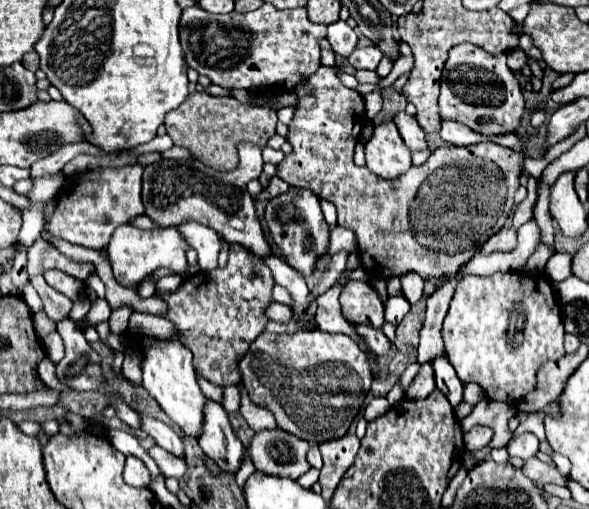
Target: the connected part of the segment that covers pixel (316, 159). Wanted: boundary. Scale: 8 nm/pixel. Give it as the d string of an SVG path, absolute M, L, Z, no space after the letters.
M321 66L311 78L297 86L295 116L289 124L287 140L293 152L279 164L279 178L289 186L309 188L319 198L327 198L337 206L337 220L343 228L349 228L359 238L359 258L363 268L373 278L403 276L405 272L417 272L425 280L433 276L449 276L459 272L467 264L479 246L503 228L517 192L519 178L523 174L525 154L495 142L481 142L471 146L443 146L437 148L429 160L421 166L413 166L407 174L395 180L383 180L369 172L367 166L355 166L353 148L361 136L365 124L363 96L347 86L339 78L339 66Z

